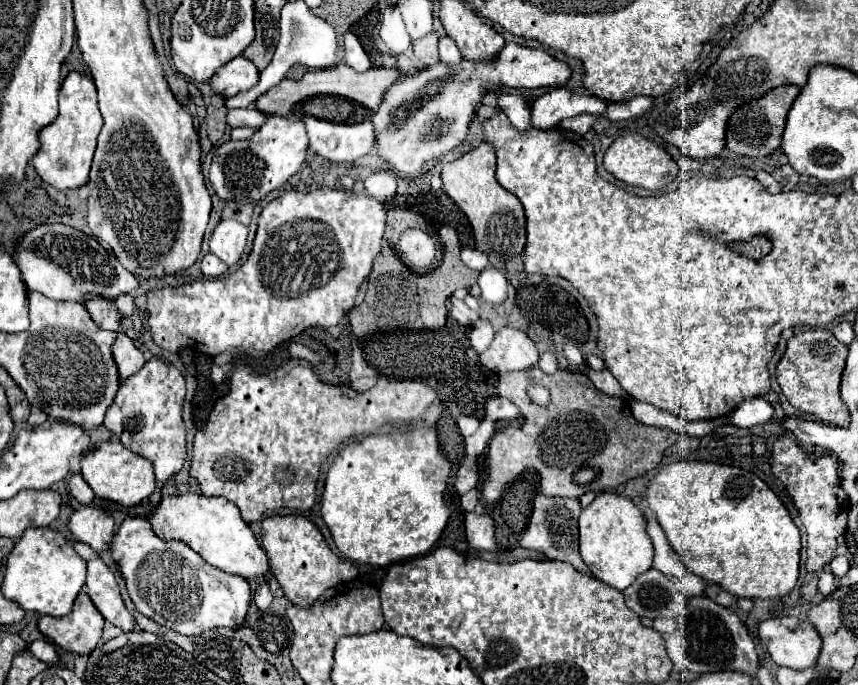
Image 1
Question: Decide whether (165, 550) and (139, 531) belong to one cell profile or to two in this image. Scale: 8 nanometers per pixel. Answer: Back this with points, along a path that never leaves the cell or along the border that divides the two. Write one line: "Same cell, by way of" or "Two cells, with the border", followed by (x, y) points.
Same cell, by way of (151, 542)

